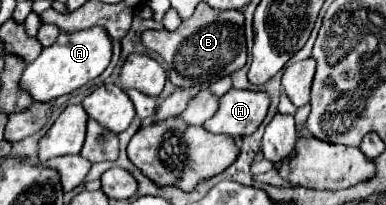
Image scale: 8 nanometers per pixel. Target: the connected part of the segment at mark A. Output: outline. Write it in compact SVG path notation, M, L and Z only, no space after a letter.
M102 27L84 29L78 33L60 33L56 43L44 47L38 59L34 59L24 75L20 85L32 95L34 101L52 101L60 95L72 93L90 79L96 79L112 59L112 39Z

